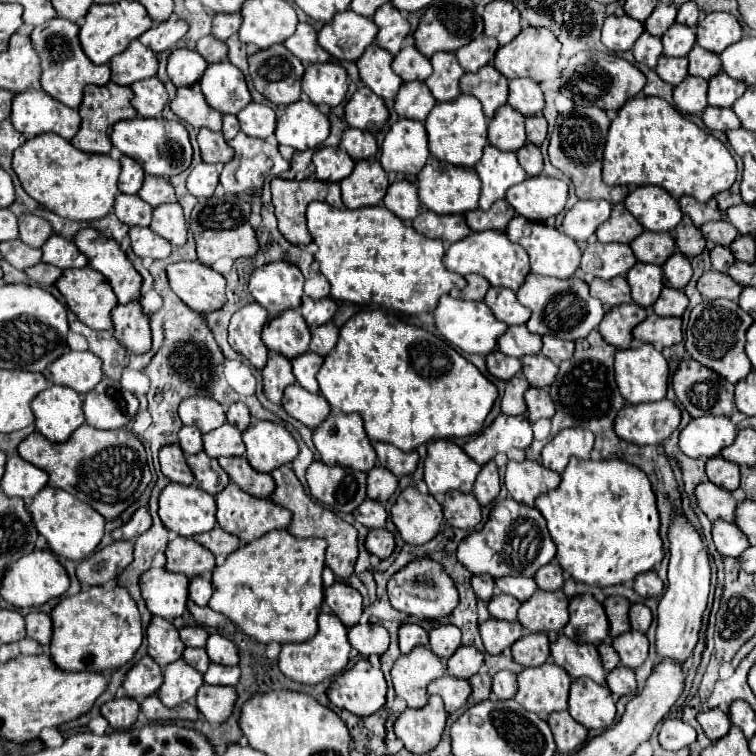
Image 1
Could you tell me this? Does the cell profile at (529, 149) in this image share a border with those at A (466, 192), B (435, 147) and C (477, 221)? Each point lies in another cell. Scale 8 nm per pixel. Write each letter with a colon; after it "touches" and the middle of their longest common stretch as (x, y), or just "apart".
A: apart
B: apart
C: apart

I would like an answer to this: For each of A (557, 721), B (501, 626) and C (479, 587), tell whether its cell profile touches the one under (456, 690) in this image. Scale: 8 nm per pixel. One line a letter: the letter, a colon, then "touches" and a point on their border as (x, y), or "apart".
A: apart
B: apart
C: apart

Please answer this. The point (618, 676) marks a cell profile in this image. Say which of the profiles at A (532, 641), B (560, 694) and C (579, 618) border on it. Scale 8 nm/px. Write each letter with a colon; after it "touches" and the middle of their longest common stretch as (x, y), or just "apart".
A: apart
B: apart
C: apart

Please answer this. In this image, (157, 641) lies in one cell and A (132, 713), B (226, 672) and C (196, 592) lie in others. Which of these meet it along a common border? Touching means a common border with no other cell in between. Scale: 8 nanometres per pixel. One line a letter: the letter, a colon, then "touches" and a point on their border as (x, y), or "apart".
A: apart
B: apart
C: apart

